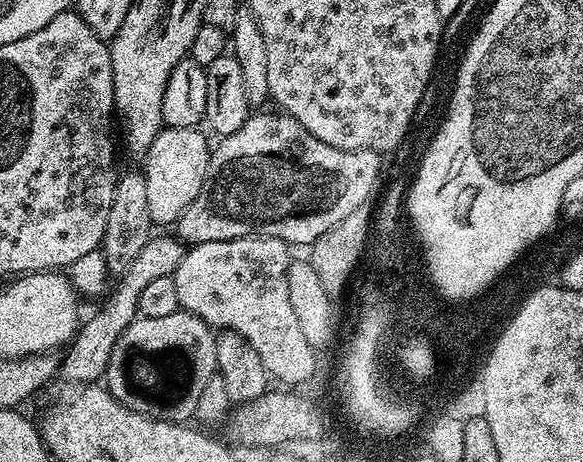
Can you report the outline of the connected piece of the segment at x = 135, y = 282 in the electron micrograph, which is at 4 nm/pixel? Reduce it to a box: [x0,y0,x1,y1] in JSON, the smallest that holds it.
[60,234,186,386]

